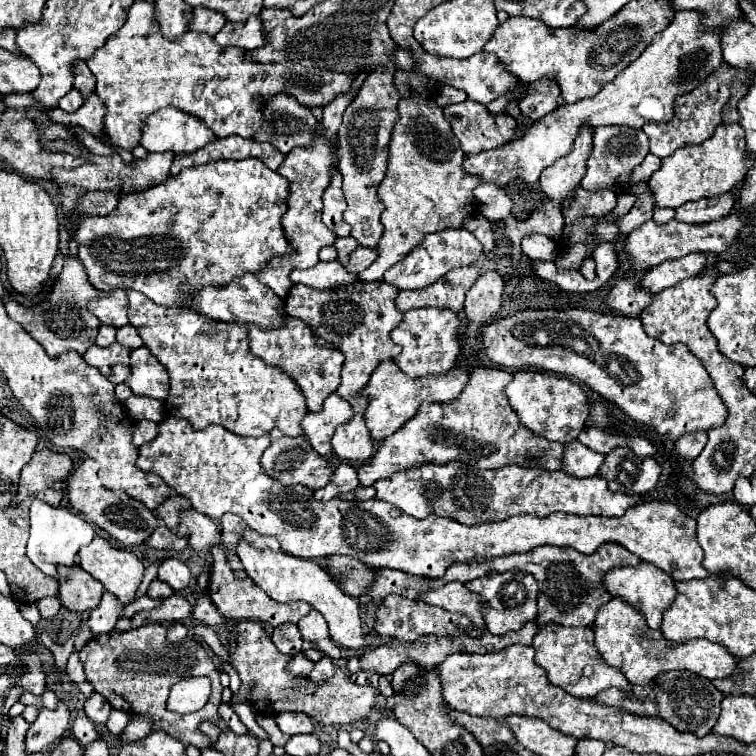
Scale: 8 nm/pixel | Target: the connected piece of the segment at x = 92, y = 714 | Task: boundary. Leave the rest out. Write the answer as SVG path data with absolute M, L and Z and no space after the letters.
M93 694L91 698L87 698L85 702L85 714L95 722L95 724L107 724L109 714L111 714L111 706L109 702L101 696L101 694Z

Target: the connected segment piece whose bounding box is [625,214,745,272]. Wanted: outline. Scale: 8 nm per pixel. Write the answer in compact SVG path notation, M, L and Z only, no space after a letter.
M729 214L729 216L725 216L717 222L709 222L709 224L683 224L673 218L671 222L659 226L653 220L649 220L627 236L625 260L627 260L627 264L631 264L633 270L645 272L665 260L683 258L693 252L725 252L735 242L735 238L743 226L745 226L745 220L739 214Z

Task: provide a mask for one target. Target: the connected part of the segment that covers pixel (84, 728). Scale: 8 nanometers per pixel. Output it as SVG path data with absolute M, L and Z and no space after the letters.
M75 718L71 732L73 732L73 736L75 736L83 746L87 746L87 744L91 744L95 738L99 738L99 732L97 732L95 724L93 724L89 718Z

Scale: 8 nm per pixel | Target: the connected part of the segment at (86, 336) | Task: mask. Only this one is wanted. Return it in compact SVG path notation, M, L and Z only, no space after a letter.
M65 256L61 276L41 304L33 308L23 308L17 300L11 298L5 300L5 310L15 322L19 322L25 328L25 332L29 332L47 350L51 358L59 358L65 352L77 352L83 356L87 348L95 344L95 334L101 326L101 322L95 320L95 316L87 310L87 302L99 294L109 294L109 292L101 292L95 286L91 286L83 270L83 264L79 262L77 256Z

